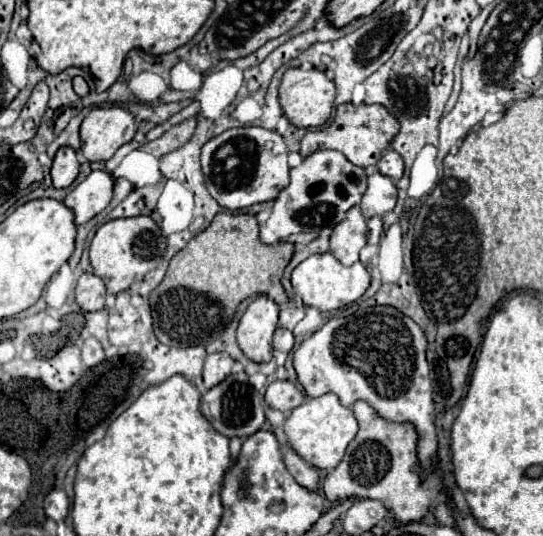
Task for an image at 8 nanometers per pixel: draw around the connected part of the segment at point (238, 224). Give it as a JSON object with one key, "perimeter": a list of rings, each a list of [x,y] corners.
{"perimeter":[[[220,212],[206,230],[196,234],[186,244],[186,248],[182,248],[170,260],[164,280],[152,290],[150,308],[152,308],[156,338],[166,346],[208,344],[208,340],[212,342],[214,338],[218,338],[222,334],[224,326],[232,320],[236,306],[252,294],[266,294],[266,296],[274,298],[282,308],[288,306],[290,298],[282,288],[282,274],[292,258],[292,252],[294,252],[294,244],[290,244],[290,242],[278,242],[272,246],[262,244],[258,238],[256,216]]]}

